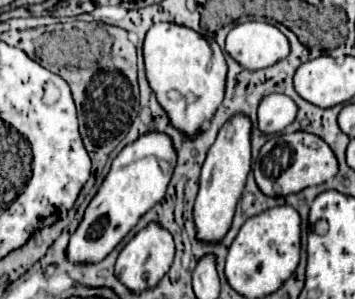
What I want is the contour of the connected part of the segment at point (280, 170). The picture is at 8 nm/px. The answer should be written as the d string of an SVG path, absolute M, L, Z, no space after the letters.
M292 132L292 134L270 136L266 144L260 148L260 154L254 160L252 172L258 188L266 196L278 198L278 196L288 196L308 186L318 186L318 184L324 184L326 180L332 180L338 172L338 162L330 146L316 134Z

